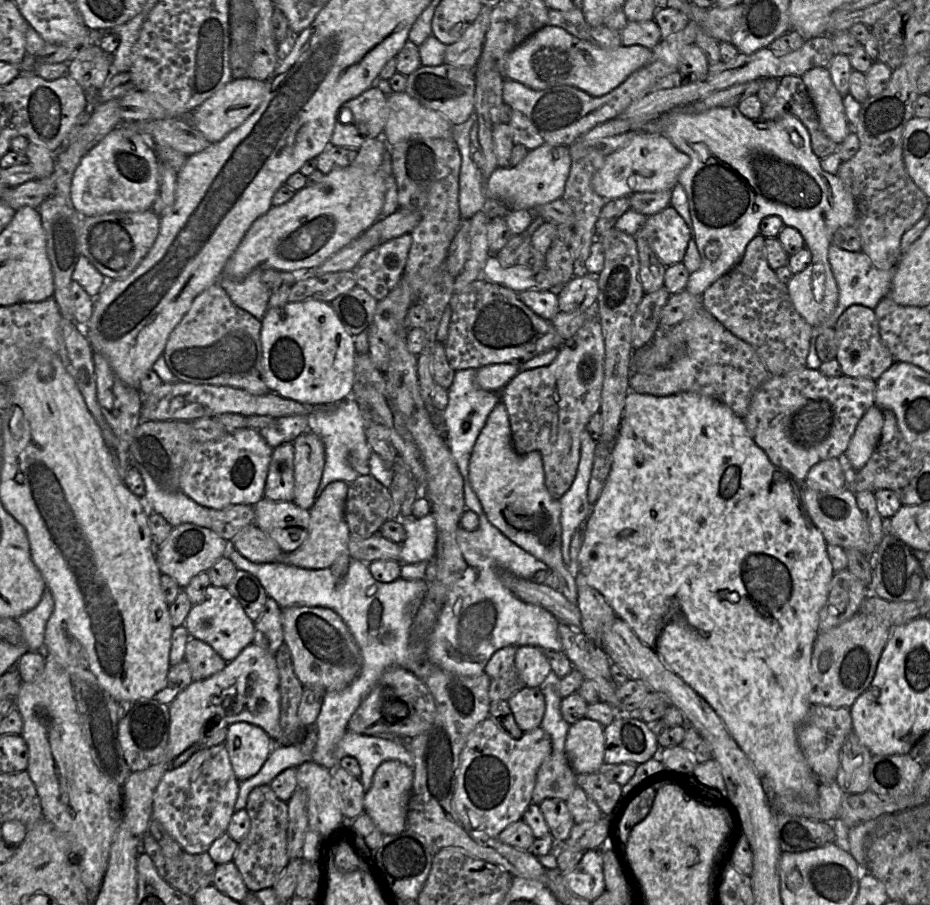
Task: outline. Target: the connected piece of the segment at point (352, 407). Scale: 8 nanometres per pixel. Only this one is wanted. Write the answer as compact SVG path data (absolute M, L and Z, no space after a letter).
M351 396L340 402L327 405L330 406L316 408L316 410L308 415L308 430L319 436L325 447L325 466L315 499L318 499L325 488L334 481L344 481L350 484L361 476L360 473L350 466L347 457L349 452L357 445L368 443L366 425L358 404Z

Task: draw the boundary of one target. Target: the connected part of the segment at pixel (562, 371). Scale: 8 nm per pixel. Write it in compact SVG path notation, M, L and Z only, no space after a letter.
M592 317L563 343L552 363L520 371L499 393L509 416L513 448L518 454L540 452L545 485L554 499L559 500L575 479L581 433L601 405L604 361L601 323Z

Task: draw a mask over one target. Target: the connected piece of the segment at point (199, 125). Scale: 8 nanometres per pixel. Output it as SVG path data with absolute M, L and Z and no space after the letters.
M251 78L231 79L222 89L198 106L187 119L207 140L216 143L241 125L258 108L264 94L265 81Z

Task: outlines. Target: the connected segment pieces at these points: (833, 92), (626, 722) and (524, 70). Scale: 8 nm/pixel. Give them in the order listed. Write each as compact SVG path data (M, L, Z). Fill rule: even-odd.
M816 67L806 71L801 77L823 131L832 141L841 145L853 130L846 118L844 98L836 89L828 68Z
M615 718L604 727L605 765L642 764L662 749L649 724L638 718Z
M548 25L509 54L505 64L504 81L514 80L533 90L567 85L594 97L603 96L618 87L632 73L647 65L652 56L653 50L638 45L603 49L574 37L560 27Z

